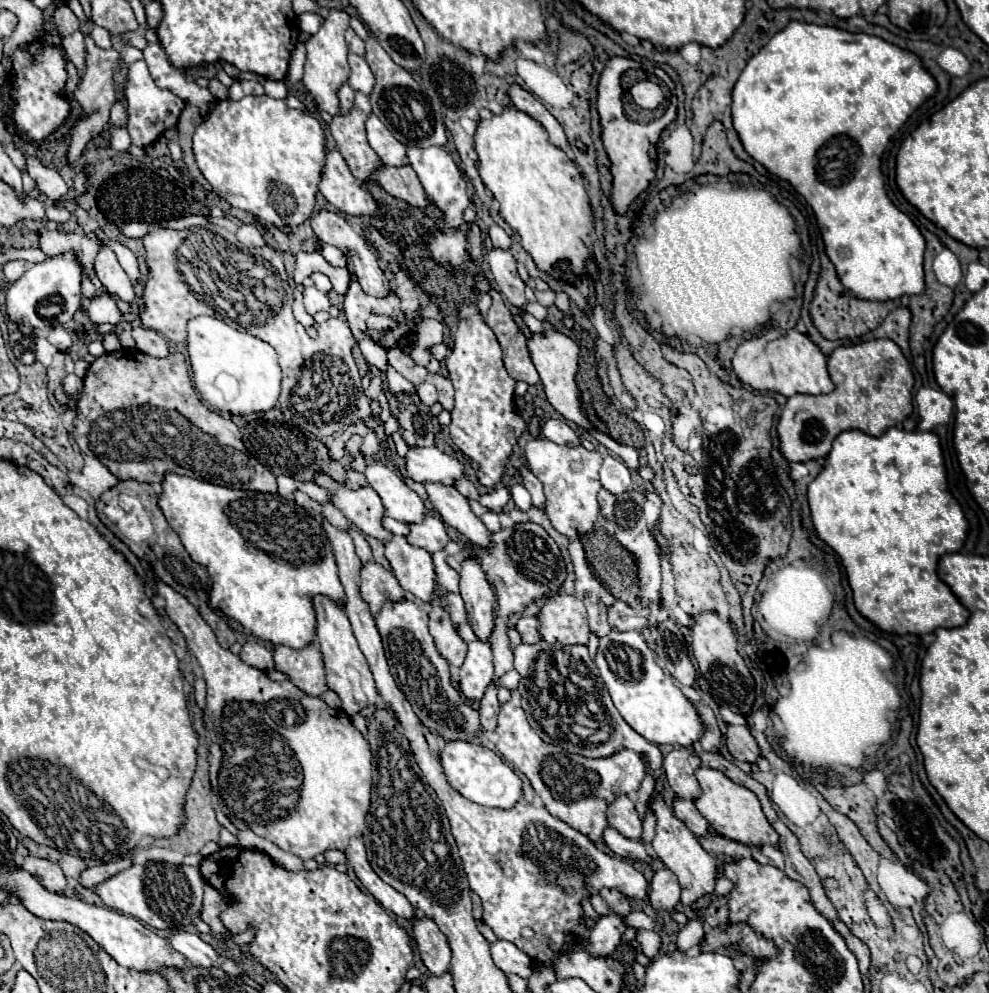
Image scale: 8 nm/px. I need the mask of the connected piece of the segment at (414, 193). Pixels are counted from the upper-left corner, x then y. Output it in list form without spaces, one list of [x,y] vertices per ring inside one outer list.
[[[380,164],[374,174],[372,174],[374,182],[384,188],[390,196],[406,200],[412,206],[418,206],[426,216],[438,218],[440,220],[440,212],[438,208],[434,208],[428,200],[426,194],[422,190],[422,184],[418,182],[416,172],[412,170],[410,164],[404,166],[388,166],[388,164]]]

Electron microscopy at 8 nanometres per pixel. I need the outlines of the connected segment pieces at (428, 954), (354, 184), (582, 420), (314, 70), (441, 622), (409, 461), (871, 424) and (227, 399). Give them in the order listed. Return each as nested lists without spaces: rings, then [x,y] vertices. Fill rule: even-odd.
[[[414,916],[412,932],[424,966],[436,976],[440,976],[442,972],[448,972],[450,948],[448,948],[446,936],[438,930],[436,922],[426,916]]]
[[[336,148],[326,150],[326,162],[318,190],[336,210],[344,210],[346,214],[380,212],[374,198],[366,190],[362,190],[360,182],[350,174],[342,154]]]
[[[546,328],[542,332],[534,332],[530,334],[530,338],[526,340],[526,346],[528,346],[528,352],[530,352],[530,358],[540,374],[540,380],[542,380],[542,386],[544,386],[544,394],[548,398],[548,402],[570,422],[578,424],[580,428],[586,428],[590,430],[590,422],[582,410],[582,404],[580,404],[580,394],[576,390],[576,382],[574,382],[574,376],[578,372],[578,346],[574,340],[570,340],[566,334],[554,330],[554,328]]]
[[[330,10],[322,28],[314,36],[310,36],[310,40],[306,42],[306,64],[304,64],[302,84],[314,96],[314,100],[318,102],[318,108],[326,110],[332,116],[340,114],[336,92],[346,82],[346,76],[350,72],[348,62],[346,62],[348,48],[346,48],[346,42],[344,42],[344,30],[348,28],[348,20],[350,20],[350,16],[346,12]]]
[[[434,594],[432,604],[428,606],[428,616],[436,650],[452,668],[460,668],[466,656],[466,642],[458,636],[454,624],[450,622],[450,616],[446,616],[446,610],[438,604],[438,594]]]
[[[410,448],[404,456],[406,474],[418,482],[452,484],[464,476],[464,466],[438,448]]]
[[[870,340],[858,346],[840,346],[828,358],[828,372],[834,382],[834,392],[826,396],[806,396],[798,394],[788,398],[782,416],[778,420],[780,452],[788,462],[808,462],[814,458],[824,458],[830,452],[832,440],[844,430],[862,430],[870,436],[882,436],[888,428],[902,422],[912,412],[912,386],[914,376],[902,354],[902,350],[892,340]]]
[[[196,316],[188,320],[186,332],[196,390],[212,408],[228,414],[250,414],[266,412],[276,406],[282,372],[276,350],[270,344],[212,316]]]

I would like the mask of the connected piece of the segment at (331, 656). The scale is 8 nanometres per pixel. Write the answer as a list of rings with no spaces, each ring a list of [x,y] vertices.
[[[320,594],[312,598],[312,604],[316,612],[316,644],[324,654],[328,688],[340,696],[342,710],[346,714],[360,712],[362,708],[374,704],[378,700],[378,694],[376,694],[376,686],[372,680],[372,672],[366,664],[366,658],[362,656],[362,650],[358,648],[358,642],[350,632],[350,622],[346,618],[346,612],[334,600]]]

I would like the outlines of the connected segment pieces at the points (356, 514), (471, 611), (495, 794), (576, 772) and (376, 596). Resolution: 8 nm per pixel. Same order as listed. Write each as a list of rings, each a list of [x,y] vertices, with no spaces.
[[[324,472],[314,474],[314,484],[328,490],[332,494],[334,506],[340,508],[344,512],[344,516],[350,522],[354,522],[366,536],[374,536],[378,540],[388,540],[392,536],[380,524],[380,518],[384,516],[382,500],[370,486],[352,490],[348,484],[336,482],[334,478],[330,478]]]
[[[472,558],[462,560],[460,570],[460,594],[466,604],[466,620],[472,626],[480,642],[490,642],[494,632],[492,604],[496,600],[492,586],[488,584],[480,564]]]
[[[450,740],[446,746],[440,750],[438,758],[444,776],[448,778],[448,784],[466,800],[482,804],[482,806],[496,806],[496,808],[512,808],[520,798],[522,798],[522,782],[510,770],[508,764],[504,764],[496,752],[474,744],[466,740]]]
[[[512,690],[512,698],[502,706],[498,714],[498,742],[496,748],[502,758],[520,770],[532,784],[534,792],[544,802],[546,810],[570,824],[574,830],[588,836],[592,842],[602,842],[602,828],[606,822],[606,804],[614,800],[614,796],[622,794],[622,786],[632,778],[634,784],[640,784],[644,778],[644,762],[638,754],[630,750],[622,750],[610,758],[584,758],[578,754],[568,754],[558,746],[546,744],[532,730],[526,720],[526,714],[520,706],[520,694]]]
[[[378,562],[362,564],[360,580],[360,598],[368,604],[372,614],[378,614],[386,600],[402,600],[406,596],[396,576]]]

